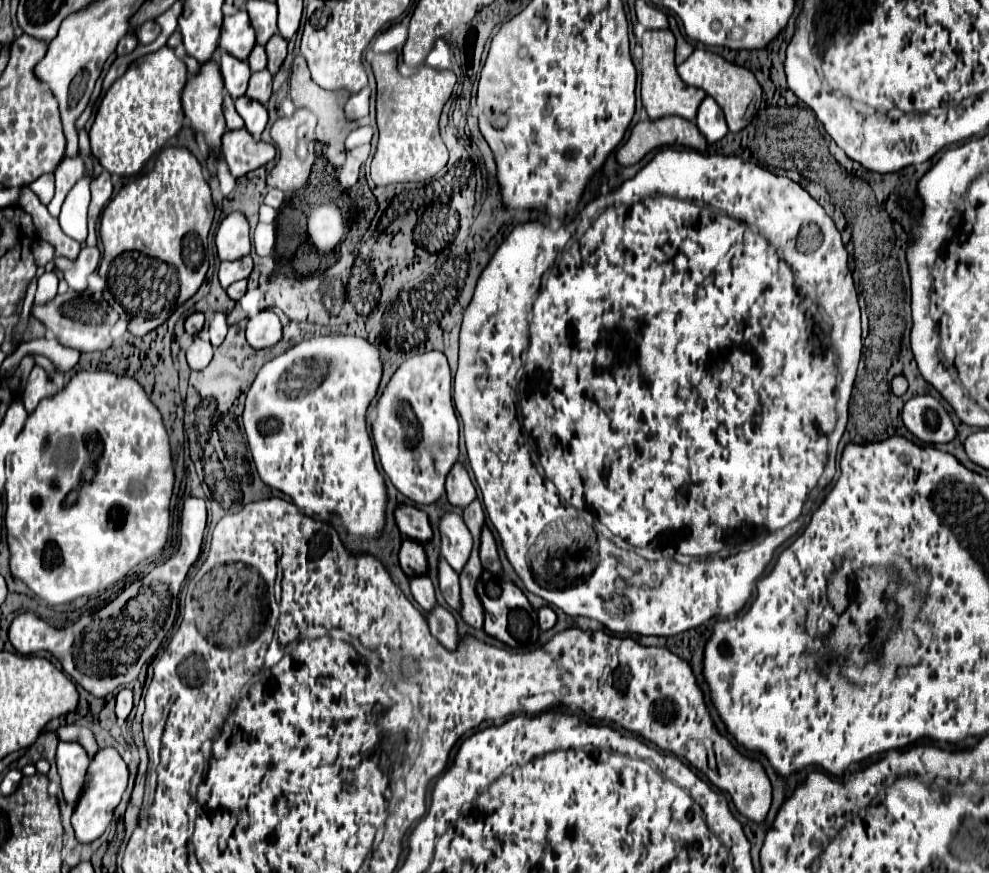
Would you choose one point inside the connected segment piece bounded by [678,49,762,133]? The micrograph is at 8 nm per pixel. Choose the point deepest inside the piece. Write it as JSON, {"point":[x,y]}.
{"point":[735,88]}

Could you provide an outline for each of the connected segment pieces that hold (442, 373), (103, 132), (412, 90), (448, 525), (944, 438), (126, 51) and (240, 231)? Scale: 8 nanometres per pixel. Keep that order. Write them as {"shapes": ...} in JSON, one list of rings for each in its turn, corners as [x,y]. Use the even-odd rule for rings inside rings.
{"shapes":[[[[428,351],[404,361],[376,405],[372,439],[392,485],[416,503],[434,503],[444,493],[444,479],[459,456],[459,421],[452,401],[452,375],[442,351]]],[[[160,47],[158,51],[132,61],[126,73],[114,81],[90,127],[92,153],[108,173],[140,173],[150,157],[182,129],[184,111],[180,95],[186,79],[186,63],[174,53],[174,49]]],[[[374,51],[366,53],[366,61],[370,63],[376,83],[378,83],[378,95],[376,95],[376,121],[378,121],[378,149],[372,159],[370,167],[370,177],[376,185],[392,185],[392,183],[406,183],[406,181],[426,181],[432,179],[436,173],[440,173],[446,167],[448,161],[448,151],[446,145],[440,139],[438,133],[438,119],[442,113],[444,103],[448,101],[454,85],[456,85],[456,75],[446,69],[438,71],[434,67],[422,65],[420,71],[404,77],[398,71],[398,53],[382,53],[376,55]]],[[[446,511],[438,523],[440,543],[442,543],[442,557],[450,563],[450,567],[460,573],[466,565],[472,549],[472,535],[466,529],[462,517],[454,511]]],[[[920,395],[906,401],[902,419],[908,431],[924,443],[948,443],[956,437],[956,425],[950,411],[932,395]]],[[[128,33],[120,43],[118,43],[118,49],[116,49],[116,53],[122,57],[122,55],[130,55],[134,49],[138,47],[138,39],[132,35],[132,33]]],[[[234,211],[220,223],[216,233],[216,249],[222,261],[234,261],[250,255],[250,225],[242,213]]]]}

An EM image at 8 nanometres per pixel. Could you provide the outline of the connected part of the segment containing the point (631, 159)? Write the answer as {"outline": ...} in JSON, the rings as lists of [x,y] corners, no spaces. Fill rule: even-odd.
{"outline":[[[662,117],[658,121],[636,123],[630,131],[628,141],[618,149],[616,159],[620,165],[634,165],[648,151],[672,145],[682,145],[696,151],[706,151],[708,147],[696,123],[686,121],[682,117]]]}

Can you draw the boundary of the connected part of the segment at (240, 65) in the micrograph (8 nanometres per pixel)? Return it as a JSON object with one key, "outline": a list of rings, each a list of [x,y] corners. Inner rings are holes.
{"outline":[[[220,51],[220,71],[222,71],[224,85],[226,85],[228,93],[234,99],[242,97],[246,93],[248,79],[252,75],[248,63],[240,61],[240,59],[234,59],[234,55],[230,55],[226,51]]]}

